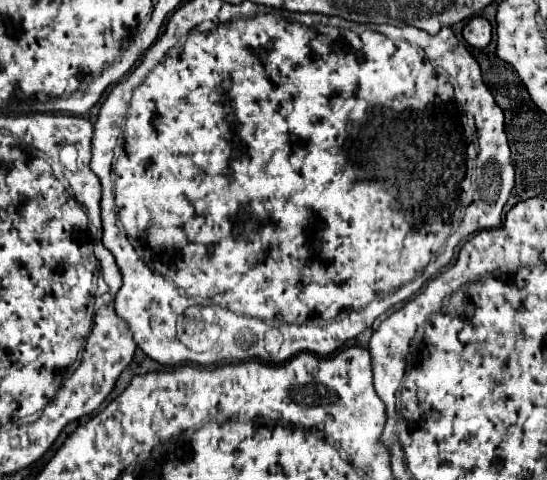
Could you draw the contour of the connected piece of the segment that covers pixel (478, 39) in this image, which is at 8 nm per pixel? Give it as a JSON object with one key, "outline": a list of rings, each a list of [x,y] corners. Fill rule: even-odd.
{"outline":[[[473,17],[465,27],[463,27],[463,37],[465,41],[475,47],[475,49],[483,49],[489,45],[491,41],[491,23],[483,17]]]}

